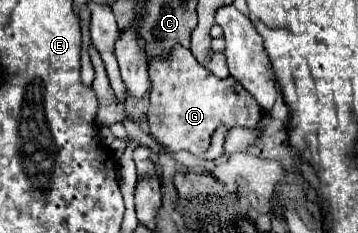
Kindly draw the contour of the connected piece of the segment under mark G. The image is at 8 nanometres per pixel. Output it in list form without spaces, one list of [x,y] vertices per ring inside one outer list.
[[[174,46],[174,54],[170,62],[154,60],[148,64],[152,92],[150,92],[150,106],[148,106],[147,122],[150,135],[157,143],[174,149],[187,150],[194,155],[202,154],[210,146],[210,136],[216,132],[220,124],[234,128],[234,126],[256,126],[262,118],[262,108],[234,78],[220,80],[210,74],[204,66],[196,62],[192,52],[182,46]]]

